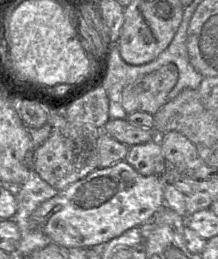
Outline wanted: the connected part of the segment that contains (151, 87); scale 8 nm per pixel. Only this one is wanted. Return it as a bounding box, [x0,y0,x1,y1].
[121,63,178,115]

